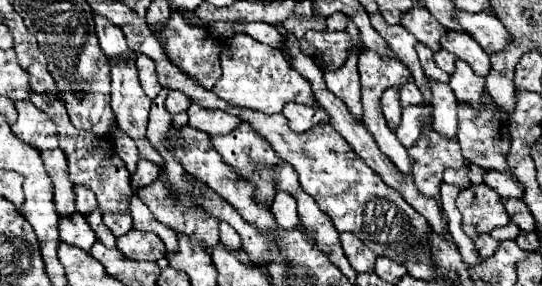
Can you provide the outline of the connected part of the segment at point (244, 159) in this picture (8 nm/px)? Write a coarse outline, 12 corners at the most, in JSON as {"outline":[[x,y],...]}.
{"outline":[[247,126],[211,138],[215,150],[271,204],[277,154]]}

